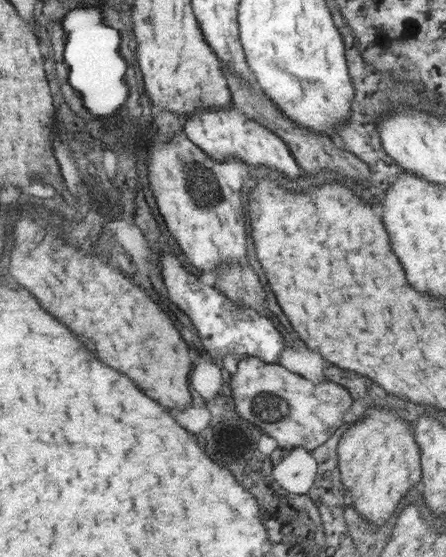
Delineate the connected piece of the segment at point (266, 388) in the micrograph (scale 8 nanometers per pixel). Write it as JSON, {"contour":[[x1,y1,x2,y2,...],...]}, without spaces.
{"contour":[[255,356,240,362,231,387,243,418,253,425,261,425,262,432,271,436,280,449,290,451,303,446,311,452,326,443,343,426,343,413,351,407,351,397,341,385,331,381,309,383,286,366,266,363]]}

